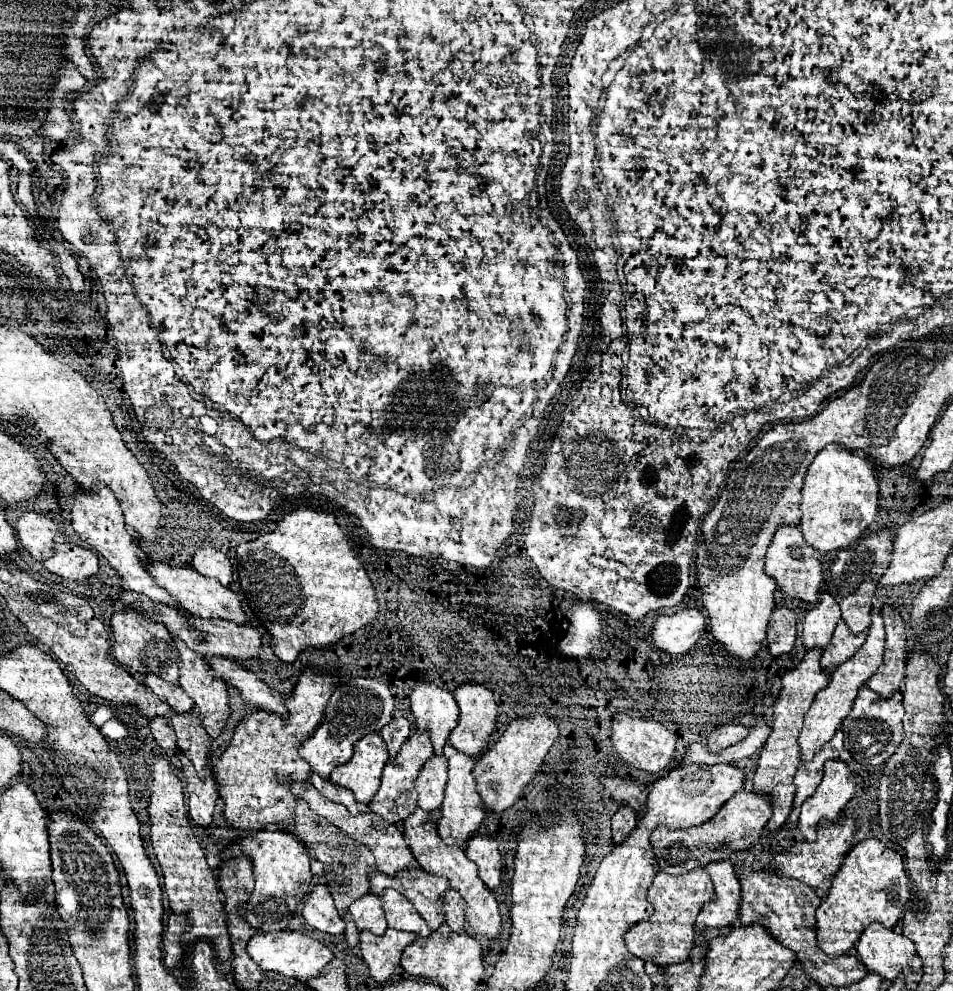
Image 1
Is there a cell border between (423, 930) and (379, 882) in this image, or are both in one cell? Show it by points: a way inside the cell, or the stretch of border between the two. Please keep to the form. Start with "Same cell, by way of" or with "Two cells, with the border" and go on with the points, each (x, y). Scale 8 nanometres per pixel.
Two cells, with the border (381, 897), (388, 888), (398, 890), (398, 892), (404, 894), (412, 902), (422, 920), (433, 931)

